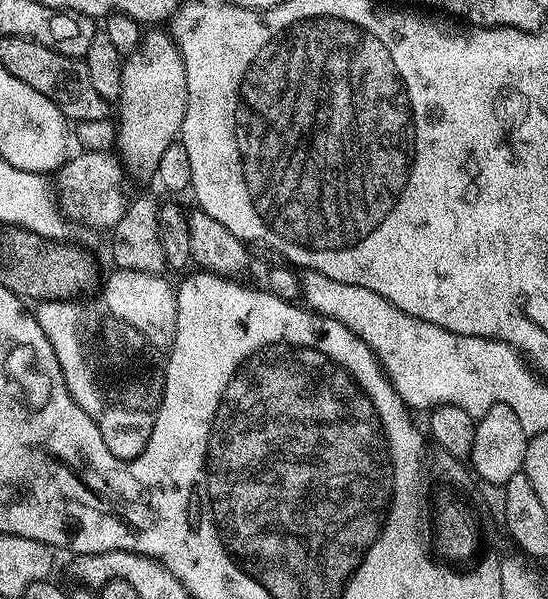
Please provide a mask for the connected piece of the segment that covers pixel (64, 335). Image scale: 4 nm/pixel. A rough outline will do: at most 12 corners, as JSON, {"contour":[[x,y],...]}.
{"contour":[[69,299],[39,302],[38,320],[72,401],[97,417],[103,384],[82,344],[82,311]]}

